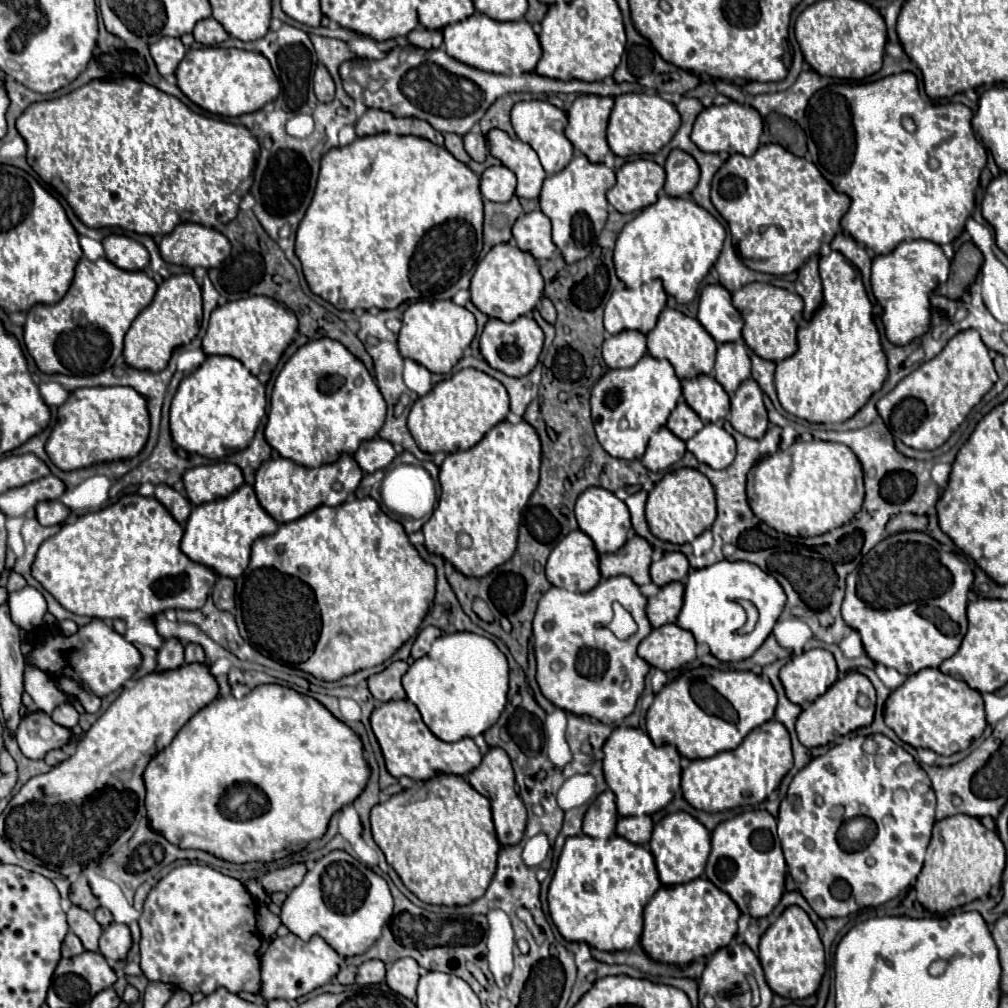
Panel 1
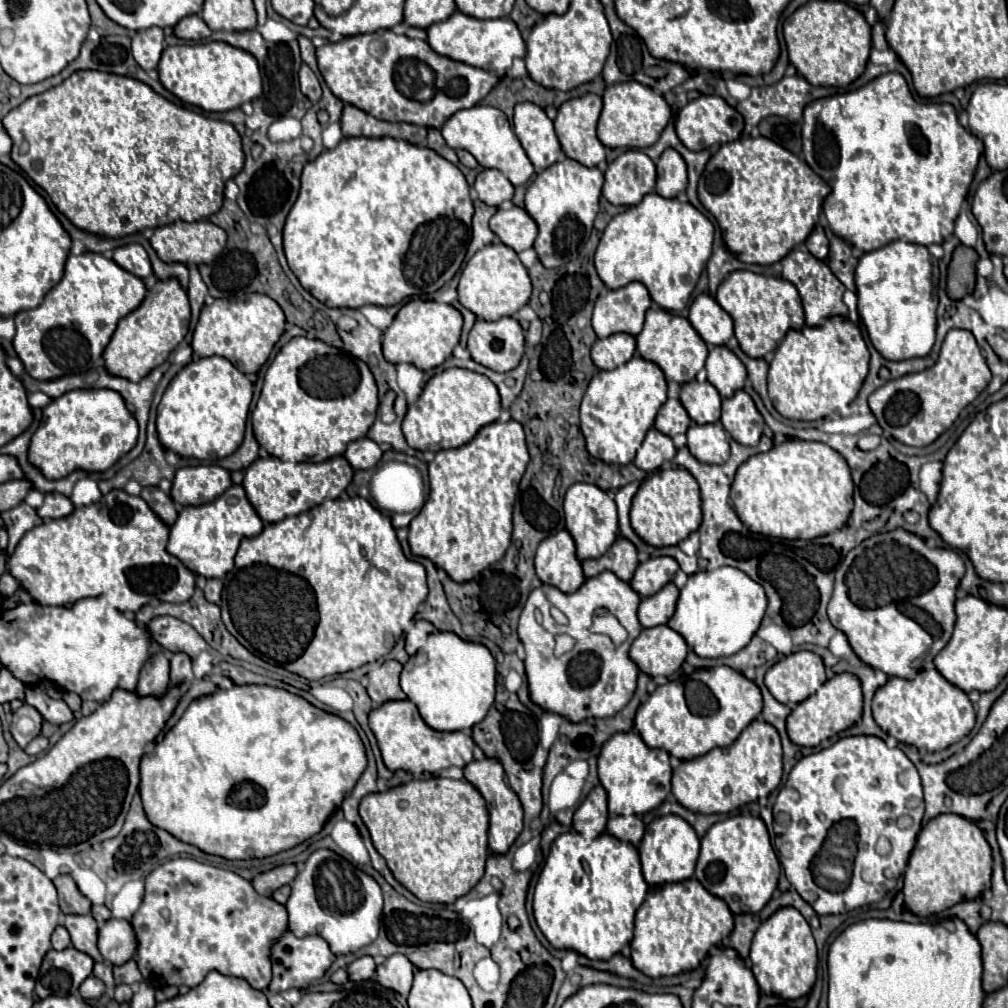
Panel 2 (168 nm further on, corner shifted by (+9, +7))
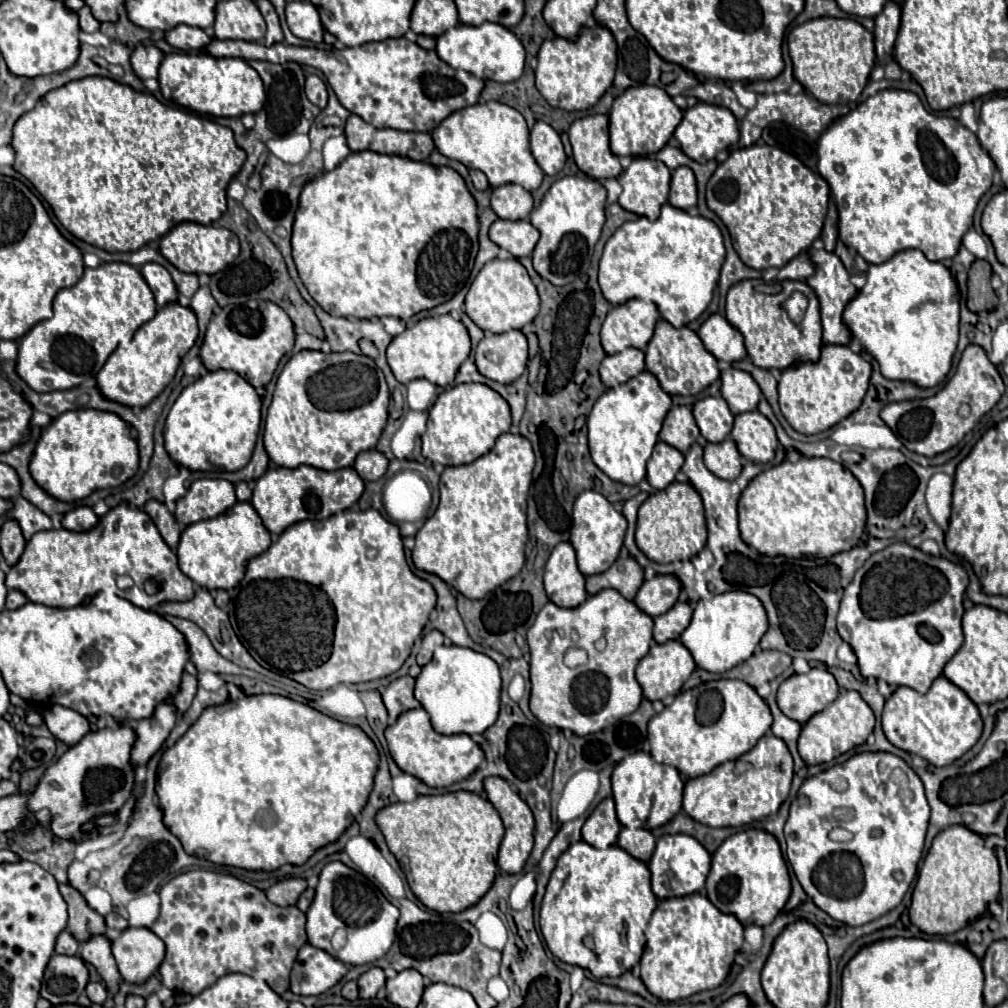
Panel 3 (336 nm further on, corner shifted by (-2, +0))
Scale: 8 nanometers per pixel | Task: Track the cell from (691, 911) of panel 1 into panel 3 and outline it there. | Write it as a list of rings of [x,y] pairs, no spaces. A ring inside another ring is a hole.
[[[691,894],[659,900],[645,938],[641,980],[659,1000],[675,1002],[703,990],[713,990],[727,978],[735,954],[743,946],[743,926],[735,916],[719,912],[705,894]]]

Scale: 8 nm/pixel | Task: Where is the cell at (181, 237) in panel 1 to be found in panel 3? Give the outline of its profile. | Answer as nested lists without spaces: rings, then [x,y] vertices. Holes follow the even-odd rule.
[[[181,222],[161,238],[159,252],[181,272],[191,272],[191,274],[205,272],[211,276],[221,272],[239,256],[239,240],[231,230],[221,228],[217,224],[203,226],[195,222]]]

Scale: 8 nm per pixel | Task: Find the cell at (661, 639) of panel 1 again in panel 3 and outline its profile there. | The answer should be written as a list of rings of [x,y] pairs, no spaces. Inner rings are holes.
[[[677,640],[667,644],[651,644],[649,654],[637,664],[635,678],[643,696],[651,702],[675,696],[695,670],[691,652]]]

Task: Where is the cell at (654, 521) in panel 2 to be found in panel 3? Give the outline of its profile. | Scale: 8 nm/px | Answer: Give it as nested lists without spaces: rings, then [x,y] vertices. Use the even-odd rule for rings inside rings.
[[[673,482],[665,490],[653,492],[639,508],[635,542],[639,550],[653,562],[669,564],[675,560],[689,560],[705,548],[707,524],[703,502],[691,484]]]

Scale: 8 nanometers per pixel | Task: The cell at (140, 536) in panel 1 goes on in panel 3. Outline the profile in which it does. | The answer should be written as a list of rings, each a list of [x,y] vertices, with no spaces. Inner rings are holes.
[[[119,504],[89,532],[71,530],[43,530],[37,532],[17,560],[5,574],[9,590],[23,592],[31,602],[57,608],[79,606],[87,596],[97,592],[115,592],[131,604],[151,610],[153,606],[169,600],[191,600],[193,582],[177,566],[175,552],[165,544],[153,520],[129,504]],[[117,576],[131,576],[133,588],[121,592],[115,584]]]

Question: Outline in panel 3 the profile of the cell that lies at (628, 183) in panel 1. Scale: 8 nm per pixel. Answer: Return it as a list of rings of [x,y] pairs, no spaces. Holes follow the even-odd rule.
[[[635,158],[617,178],[623,192],[619,204],[637,216],[657,220],[661,206],[669,196],[671,170],[653,158]]]

